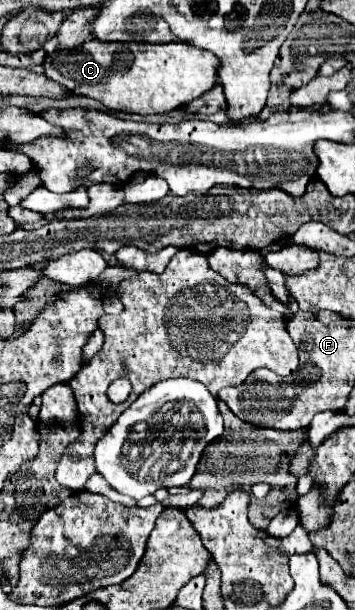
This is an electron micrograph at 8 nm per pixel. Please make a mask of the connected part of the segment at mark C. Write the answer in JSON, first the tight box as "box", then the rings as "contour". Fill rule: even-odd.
{"box":[44,42,220,114],"contour":[[[86,42],[78,50],[54,52],[44,62],[48,78],[64,84],[72,94],[94,98],[116,112],[166,114],[210,92],[218,82],[220,60],[190,44],[136,44],[136,42]]]}

